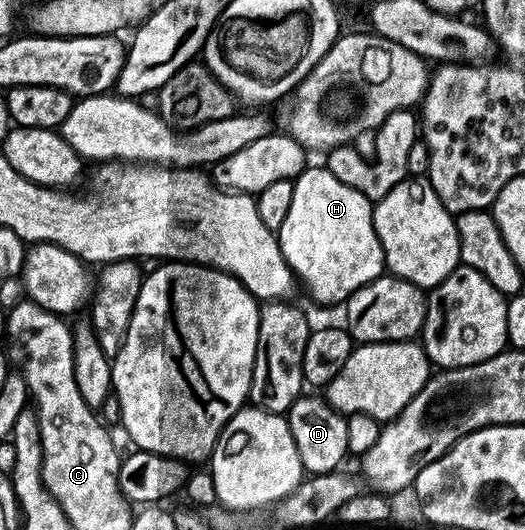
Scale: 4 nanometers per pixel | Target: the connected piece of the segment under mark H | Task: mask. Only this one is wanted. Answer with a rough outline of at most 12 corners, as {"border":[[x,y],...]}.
{"border":[[325,166],[276,233],[295,280],[345,304],[384,274],[374,203]]}

